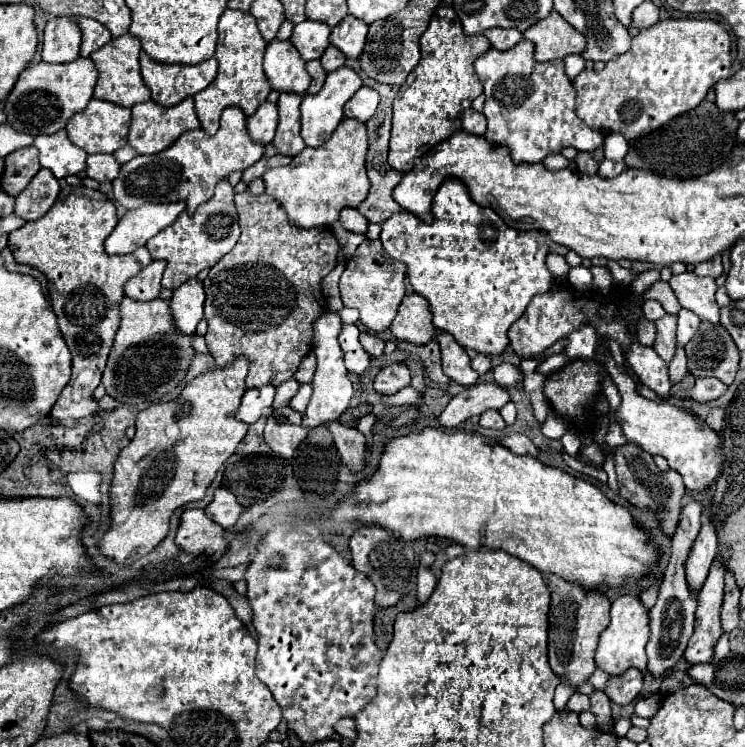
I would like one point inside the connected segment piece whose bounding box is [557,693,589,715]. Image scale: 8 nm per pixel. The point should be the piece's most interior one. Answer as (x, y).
(577, 703)

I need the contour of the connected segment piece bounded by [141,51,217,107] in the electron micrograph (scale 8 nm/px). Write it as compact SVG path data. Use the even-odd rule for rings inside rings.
M141 53L141 75L151 89L151 99L165 107L173 107L185 97L205 89L217 75L217 59L211 57L197 65L165 65Z

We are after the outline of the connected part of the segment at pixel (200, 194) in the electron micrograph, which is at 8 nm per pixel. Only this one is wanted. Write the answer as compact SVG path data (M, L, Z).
M237 107L223 109L221 127L215 135L207 135L203 129L183 133L169 149L155 155L139 155L121 167L119 177L113 181L115 201L125 209L137 209L143 203L169 203L185 201L187 213L213 197L213 189L221 179L227 179L233 171L245 171L257 163L265 153L261 141L253 141L247 133L247 117Z

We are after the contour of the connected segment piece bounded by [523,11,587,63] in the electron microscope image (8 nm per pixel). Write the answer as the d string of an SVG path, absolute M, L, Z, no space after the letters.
M553 11L543 21L529 27L523 37L533 41L535 45L535 61L547 63L555 59L563 59L573 53L585 51L585 35L577 33L573 27L567 25L567 21Z

